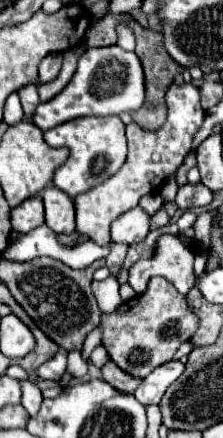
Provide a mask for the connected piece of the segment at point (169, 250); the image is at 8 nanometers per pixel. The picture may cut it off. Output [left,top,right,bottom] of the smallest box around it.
[129,235,195,295]

